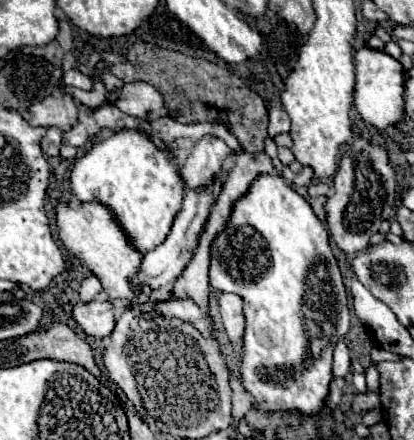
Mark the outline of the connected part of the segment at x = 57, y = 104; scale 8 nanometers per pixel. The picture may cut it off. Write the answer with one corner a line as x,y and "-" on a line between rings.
56,93
56,95
44,97
42,101
36,101
30,109
22,111
22,117
30,125
44,125
44,127
56,125
62,131
66,131
78,119
78,111
70,95

